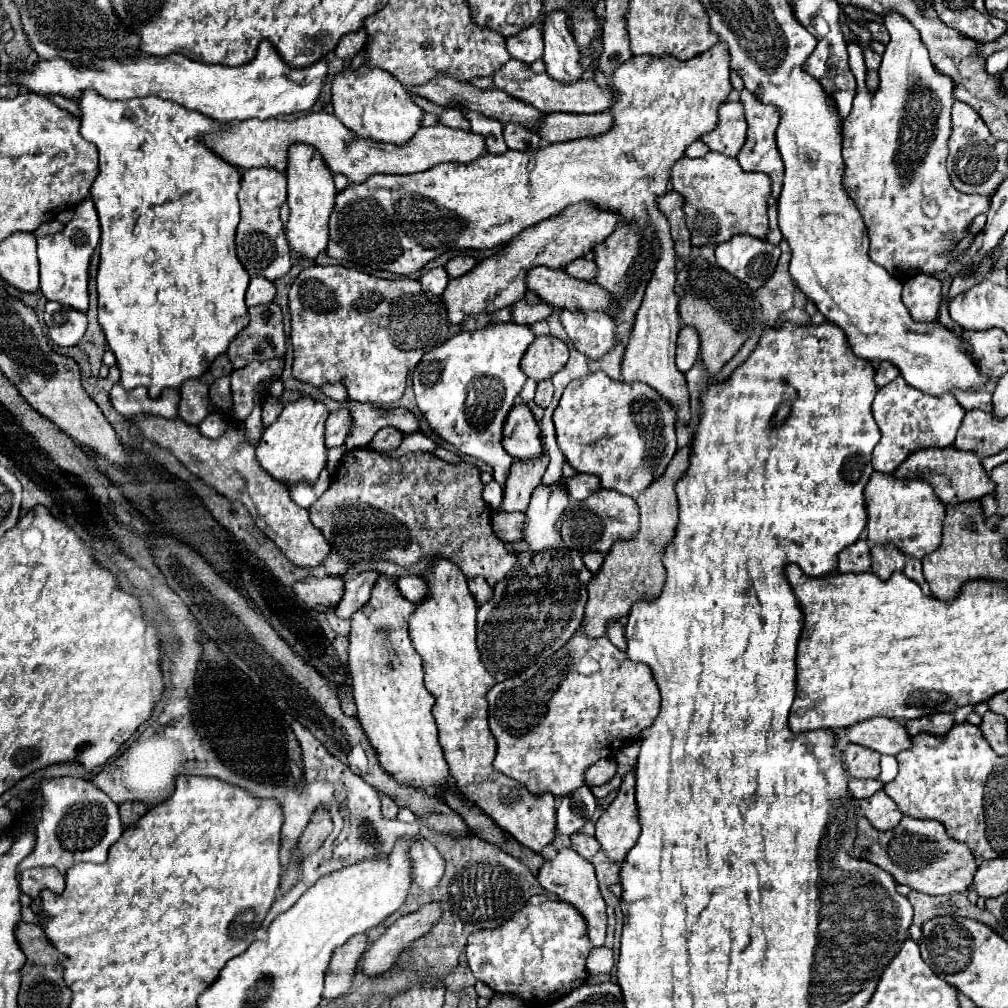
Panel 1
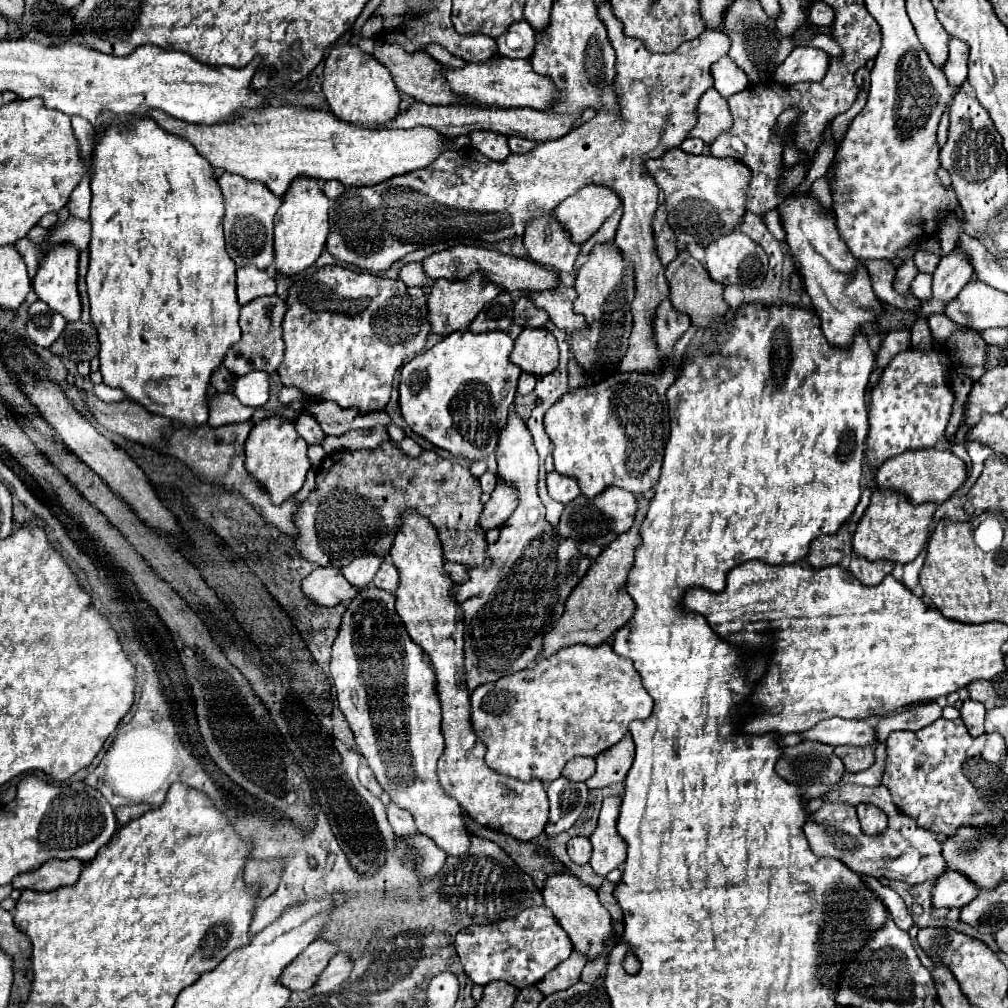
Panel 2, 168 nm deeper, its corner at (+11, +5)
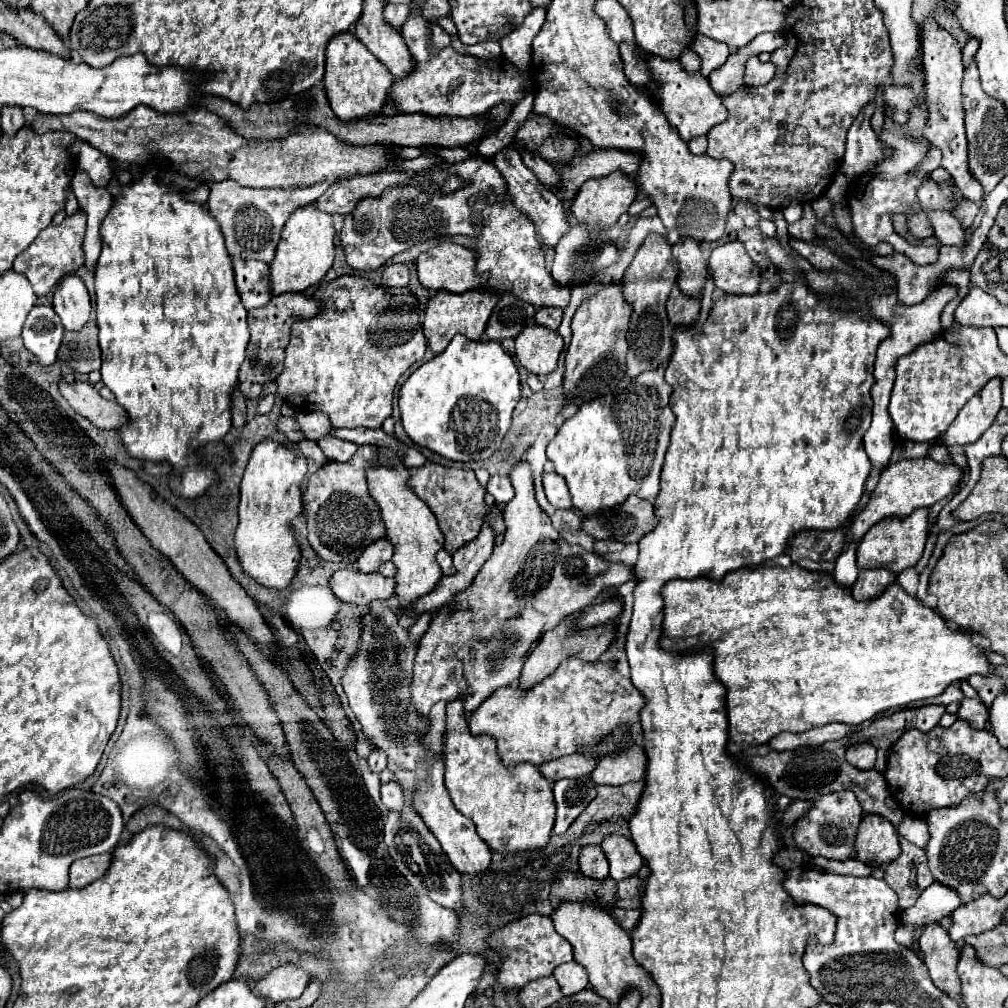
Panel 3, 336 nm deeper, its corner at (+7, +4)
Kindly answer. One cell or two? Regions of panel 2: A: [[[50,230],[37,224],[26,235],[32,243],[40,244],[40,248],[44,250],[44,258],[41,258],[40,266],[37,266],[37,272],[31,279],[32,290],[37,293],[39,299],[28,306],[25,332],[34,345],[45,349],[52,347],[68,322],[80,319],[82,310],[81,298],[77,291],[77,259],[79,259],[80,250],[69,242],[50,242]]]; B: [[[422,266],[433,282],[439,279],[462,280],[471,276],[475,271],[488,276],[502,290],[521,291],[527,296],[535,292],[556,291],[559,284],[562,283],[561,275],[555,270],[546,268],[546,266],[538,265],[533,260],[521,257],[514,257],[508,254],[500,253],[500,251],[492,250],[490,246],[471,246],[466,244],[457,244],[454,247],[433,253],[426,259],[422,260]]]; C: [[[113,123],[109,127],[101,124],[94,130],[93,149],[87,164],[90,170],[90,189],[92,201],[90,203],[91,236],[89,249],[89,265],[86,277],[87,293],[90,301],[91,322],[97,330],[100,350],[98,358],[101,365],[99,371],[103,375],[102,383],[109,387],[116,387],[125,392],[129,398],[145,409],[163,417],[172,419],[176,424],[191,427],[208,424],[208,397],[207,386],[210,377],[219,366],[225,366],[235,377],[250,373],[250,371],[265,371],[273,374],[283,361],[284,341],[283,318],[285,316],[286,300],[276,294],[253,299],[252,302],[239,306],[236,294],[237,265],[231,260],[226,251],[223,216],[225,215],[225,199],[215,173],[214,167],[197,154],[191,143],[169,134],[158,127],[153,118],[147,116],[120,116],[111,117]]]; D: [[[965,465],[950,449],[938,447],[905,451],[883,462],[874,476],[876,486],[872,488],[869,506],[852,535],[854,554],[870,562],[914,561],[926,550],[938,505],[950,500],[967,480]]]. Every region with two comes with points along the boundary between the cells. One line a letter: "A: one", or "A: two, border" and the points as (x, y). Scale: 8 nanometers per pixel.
A: two, border (39, 299), (43, 300), (54, 311), (62, 314), (68, 321)
B: one
C: two, border (240, 306), (240, 339), (226, 351), (222, 365)
D: two, border (876, 486), (892, 487), (905, 494), (912, 504), (918, 505), (930, 501), (937, 506)

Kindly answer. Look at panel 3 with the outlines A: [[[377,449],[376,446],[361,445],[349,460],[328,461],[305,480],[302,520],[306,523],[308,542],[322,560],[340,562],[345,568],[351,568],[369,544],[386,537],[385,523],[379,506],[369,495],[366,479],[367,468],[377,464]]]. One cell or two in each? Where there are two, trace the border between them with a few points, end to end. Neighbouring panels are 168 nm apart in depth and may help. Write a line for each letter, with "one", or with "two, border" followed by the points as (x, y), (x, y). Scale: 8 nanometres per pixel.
A: one

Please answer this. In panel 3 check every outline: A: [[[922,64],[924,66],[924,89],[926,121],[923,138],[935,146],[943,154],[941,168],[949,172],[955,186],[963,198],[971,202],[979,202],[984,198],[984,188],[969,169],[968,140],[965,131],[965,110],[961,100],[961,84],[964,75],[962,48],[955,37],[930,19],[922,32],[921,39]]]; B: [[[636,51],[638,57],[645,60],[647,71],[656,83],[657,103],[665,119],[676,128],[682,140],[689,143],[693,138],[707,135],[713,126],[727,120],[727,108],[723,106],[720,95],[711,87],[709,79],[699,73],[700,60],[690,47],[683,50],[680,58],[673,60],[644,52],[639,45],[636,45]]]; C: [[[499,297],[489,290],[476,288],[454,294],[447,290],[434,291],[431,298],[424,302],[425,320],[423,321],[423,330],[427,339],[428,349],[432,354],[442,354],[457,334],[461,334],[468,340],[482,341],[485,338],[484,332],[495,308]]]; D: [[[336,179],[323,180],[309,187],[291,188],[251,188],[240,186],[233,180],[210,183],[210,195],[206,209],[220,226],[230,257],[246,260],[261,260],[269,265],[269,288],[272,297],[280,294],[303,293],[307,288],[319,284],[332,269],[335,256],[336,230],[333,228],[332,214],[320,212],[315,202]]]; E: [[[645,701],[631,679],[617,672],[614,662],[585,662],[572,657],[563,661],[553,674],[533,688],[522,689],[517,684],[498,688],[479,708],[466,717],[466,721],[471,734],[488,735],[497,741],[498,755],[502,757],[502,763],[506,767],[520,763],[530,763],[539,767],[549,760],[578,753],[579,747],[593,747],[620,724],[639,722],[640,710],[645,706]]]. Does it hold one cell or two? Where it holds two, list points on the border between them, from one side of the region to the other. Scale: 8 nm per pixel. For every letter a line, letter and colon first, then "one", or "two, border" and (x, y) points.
A: one
B: two, border (678, 58), (680, 63), (689, 72), (698, 71)
C: one
D: two, border (314, 204), (310, 203), (299, 207), (285, 221), (274, 255), (269, 264)
E: one

